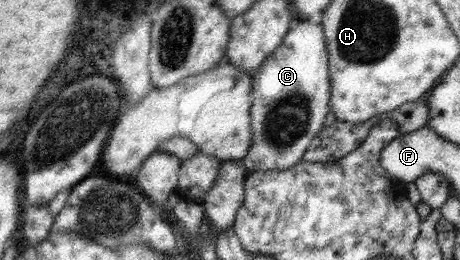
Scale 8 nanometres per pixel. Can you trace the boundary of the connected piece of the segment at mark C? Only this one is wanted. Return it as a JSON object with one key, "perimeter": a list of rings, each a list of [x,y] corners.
{"perimeter":[[[318,20],[299,21],[296,28],[289,29],[283,42],[255,69],[253,88],[256,93],[251,106],[251,150],[242,160],[248,172],[284,170],[302,161],[309,144],[320,135],[324,120],[331,112],[331,70],[323,27]]]}

